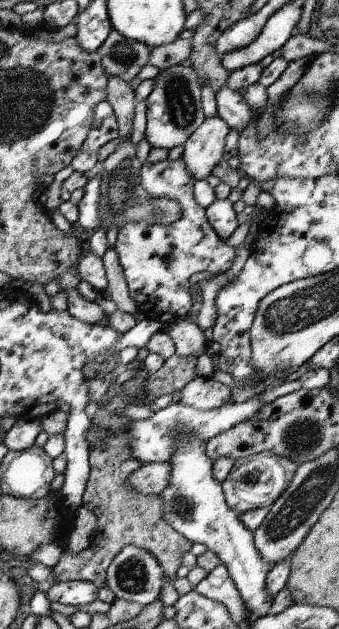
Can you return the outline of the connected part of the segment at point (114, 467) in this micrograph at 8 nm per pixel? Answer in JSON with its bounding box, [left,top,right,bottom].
[50,384,193,604]

